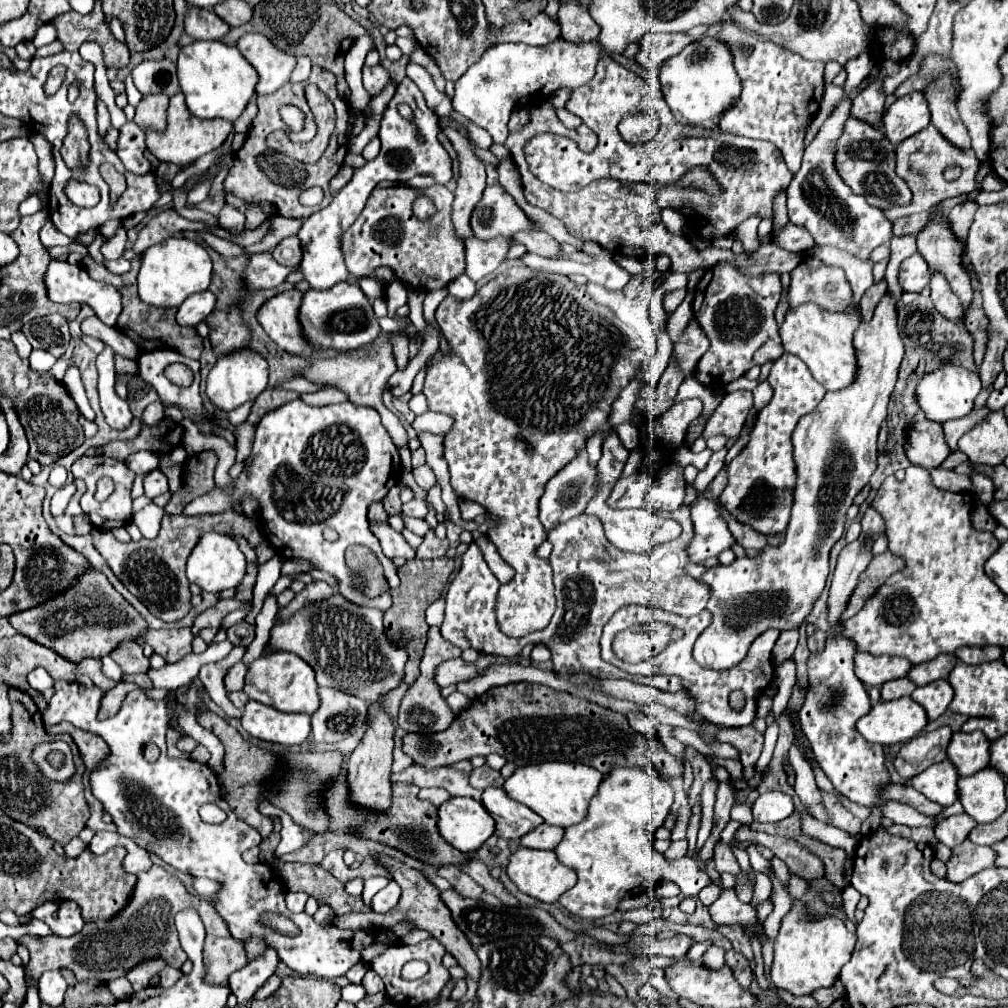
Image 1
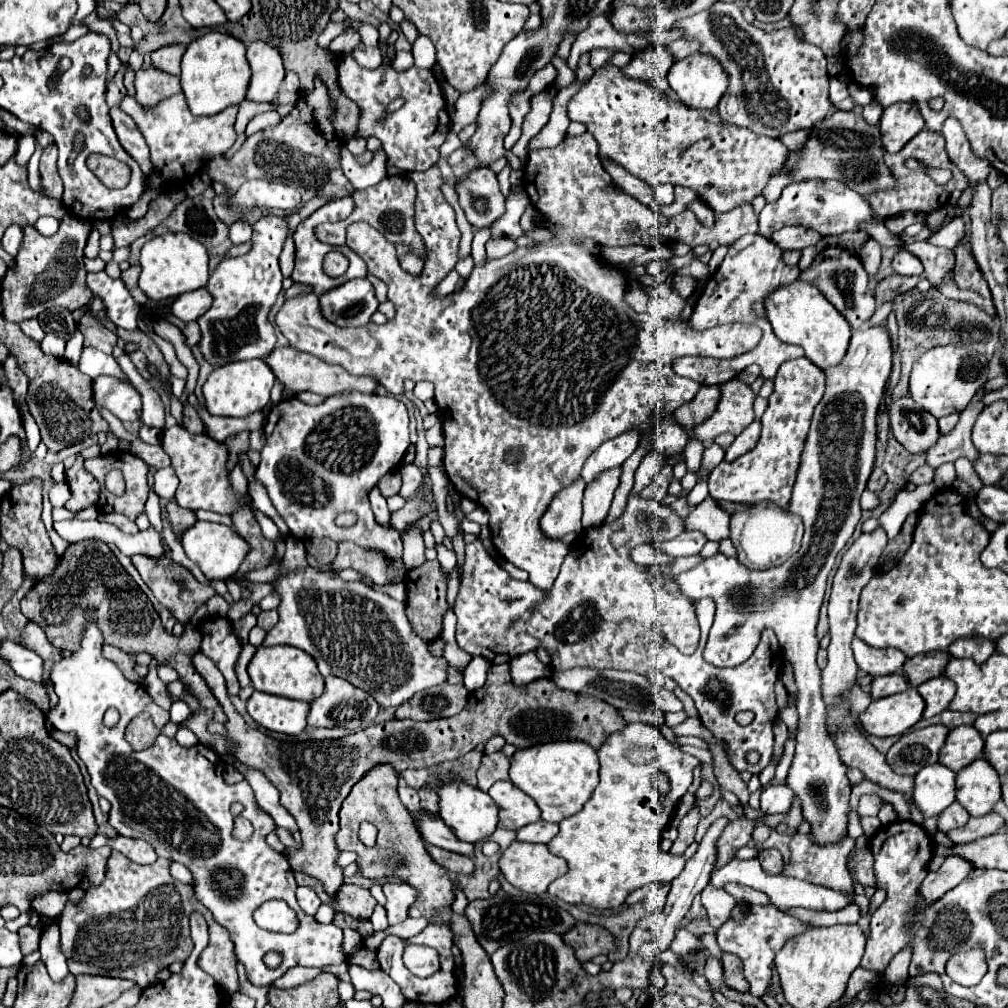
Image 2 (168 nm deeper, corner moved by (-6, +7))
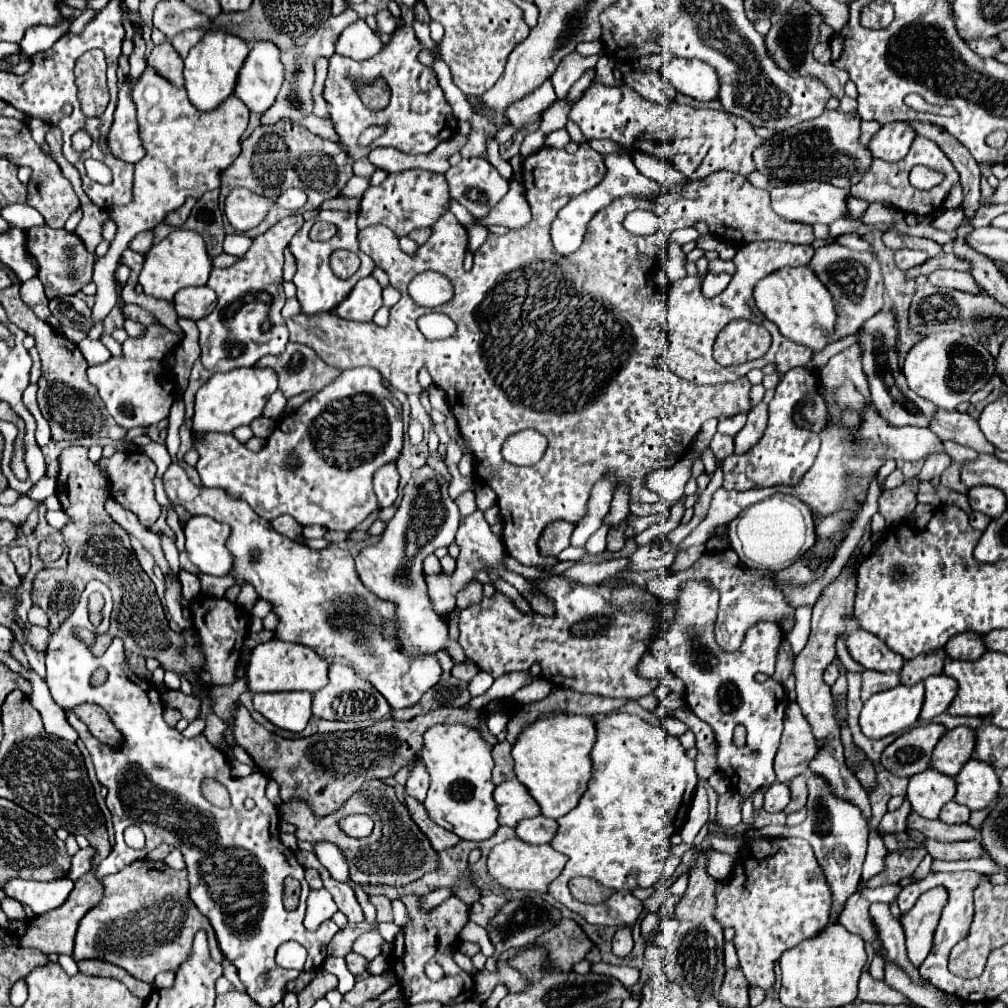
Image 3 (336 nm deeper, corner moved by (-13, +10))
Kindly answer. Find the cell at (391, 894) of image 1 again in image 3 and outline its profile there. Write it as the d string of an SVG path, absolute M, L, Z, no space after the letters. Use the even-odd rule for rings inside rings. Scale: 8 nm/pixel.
M404 896L402 902L408 906L414 926L404 928L396 940L394 940L394 950L388 958L390 968L398 974L404 998L408 1004L420 1004L420 1002L430 1002L438 1000L446 1006L460 1004L466 1000L472 1000L474 996L474 978L466 974L454 960L452 954L458 946L458 934L468 922L468 912L470 906L458 900L458 896L448 898L444 904L440 904L436 910L430 914L420 914L418 910L418 900L420 896Z

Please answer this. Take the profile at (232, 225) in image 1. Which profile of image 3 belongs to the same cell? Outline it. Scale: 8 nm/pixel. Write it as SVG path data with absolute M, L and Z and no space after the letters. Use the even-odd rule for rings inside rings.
M232 234L232 236L226 236L226 238L224 238L224 254L242 258L242 256L246 254L246 250L250 248L250 244L252 244L252 240L246 238L244 234Z

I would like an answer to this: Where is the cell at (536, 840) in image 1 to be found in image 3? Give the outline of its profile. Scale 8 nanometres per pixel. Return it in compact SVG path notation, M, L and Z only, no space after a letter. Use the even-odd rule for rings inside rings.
M536 816L536 818L520 820L514 830L516 830L516 836L520 840L524 840L524 842L530 842L530 844L548 844L554 838L556 828L558 828L556 820L546 818L546 816Z

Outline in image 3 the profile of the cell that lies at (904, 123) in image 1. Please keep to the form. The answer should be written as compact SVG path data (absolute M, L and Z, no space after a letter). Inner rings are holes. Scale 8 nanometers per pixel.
M890 122L872 136L868 148L874 158L884 162L898 162L908 154L914 136L914 130L910 130L906 122Z

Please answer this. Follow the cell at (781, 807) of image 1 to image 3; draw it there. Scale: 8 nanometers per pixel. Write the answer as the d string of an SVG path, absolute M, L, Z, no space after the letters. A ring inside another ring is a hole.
M774 782L764 794L764 810L766 812L782 812L790 802L790 790L782 782Z

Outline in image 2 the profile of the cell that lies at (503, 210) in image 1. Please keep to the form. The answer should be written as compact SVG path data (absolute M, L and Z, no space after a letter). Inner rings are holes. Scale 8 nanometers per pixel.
M487 169L469 171L457 185L459 205L473 227L489 227L505 213L505 195L499 189L497 175Z

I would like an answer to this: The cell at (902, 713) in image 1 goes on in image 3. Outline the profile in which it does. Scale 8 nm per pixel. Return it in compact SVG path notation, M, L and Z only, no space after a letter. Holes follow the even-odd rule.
M898 684L892 690L870 696L860 712L860 728L868 738L884 738L916 724L924 702L924 686Z

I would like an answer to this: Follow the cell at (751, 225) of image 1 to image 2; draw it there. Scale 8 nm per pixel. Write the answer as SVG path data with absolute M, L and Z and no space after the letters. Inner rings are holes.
M837 111L813 127L809 141L801 153L789 153L785 169L767 183L767 187L763 189L763 197L767 203L773 203L779 199L785 185L803 179L837 179L863 195L893 189L895 177L885 165L883 155L885 151L877 125L869 125L863 115L855 111ZM787 173L791 173L791 177Z

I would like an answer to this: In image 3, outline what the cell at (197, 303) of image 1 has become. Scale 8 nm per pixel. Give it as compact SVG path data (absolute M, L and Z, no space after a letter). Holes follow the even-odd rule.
M190 286L178 292L178 296L174 296L174 306L180 318L200 320L214 310L216 294L208 286L200 286L200 288Z

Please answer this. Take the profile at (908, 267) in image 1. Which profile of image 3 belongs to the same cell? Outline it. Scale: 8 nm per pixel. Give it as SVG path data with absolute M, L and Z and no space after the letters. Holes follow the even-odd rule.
M906 248L906 250L896 250L894 252L894 262L896 262L896 266L900 268L900 270L910 270L910 268L914 268L914 266L920 266L920 264L924 264L926 262L926 252L922 252L922 250L910 250L910 248Z

